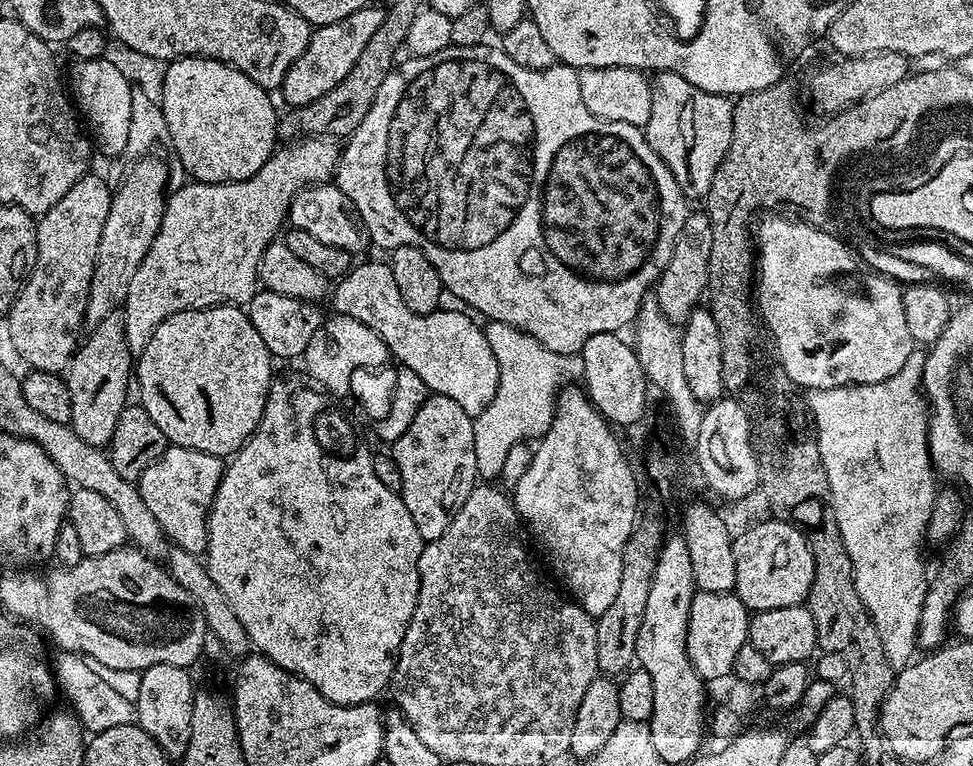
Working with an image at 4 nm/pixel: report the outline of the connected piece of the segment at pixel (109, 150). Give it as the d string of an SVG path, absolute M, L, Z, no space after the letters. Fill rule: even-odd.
M105 58L99 60L76 60L72 68L70 96L74 108L82 117L95 151L104 156L123 157L129 141L130 102L133 81L126 79L124 72Z

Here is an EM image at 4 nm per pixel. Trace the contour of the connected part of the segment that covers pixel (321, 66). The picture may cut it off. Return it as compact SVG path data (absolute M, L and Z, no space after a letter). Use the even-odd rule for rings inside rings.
M369 6L350 14L350 18L342 18L342 22L330 22L330 26L315 29L306 50L302 50L302 58L286 70L286 76L280 83L278 92L284 95L287 107L301 108L322 98L322 94L330 94L330 90L334 90L334 86L338 86L338 82L354 70L354 62L358 62L362 50L366 50L366 42L370 42L378 26L382 26L384 14L383 7Z

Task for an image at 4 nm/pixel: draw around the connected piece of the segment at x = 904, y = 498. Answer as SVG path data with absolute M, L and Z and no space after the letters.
M913 350L902 370L882 382L847 384L841 388L814 388L807 393L806 407L814 425L820 464L828 483L832 517L850 554L854 586L882 638L882 650L894 670L904 668L917 655L920 638L922 602L928 580L920 562L920 540L931 516L938 493L937 473L928 453L930 409L922 387L925 353Z

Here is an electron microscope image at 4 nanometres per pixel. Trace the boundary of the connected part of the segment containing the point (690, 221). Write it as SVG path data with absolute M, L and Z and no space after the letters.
M701 211L689 213L679 231L670 262L654 285L654 297L662 314L676 326L686 322L689 314L697 308L707 291L712 246L713 230L707 213Z

